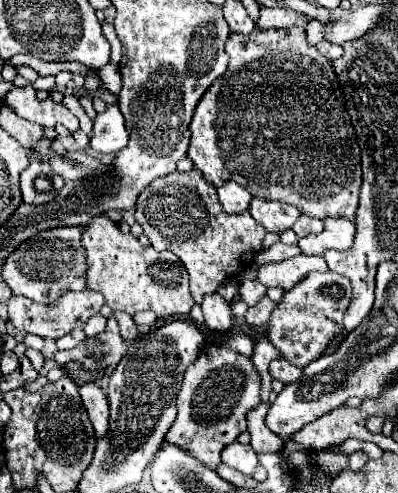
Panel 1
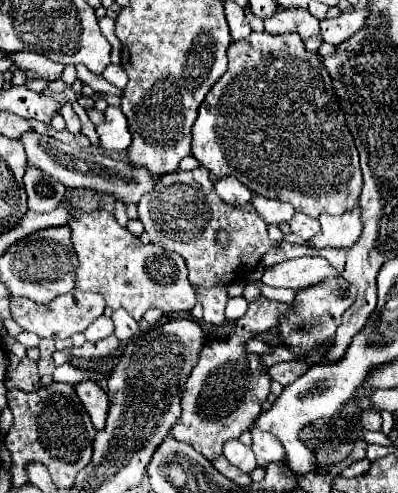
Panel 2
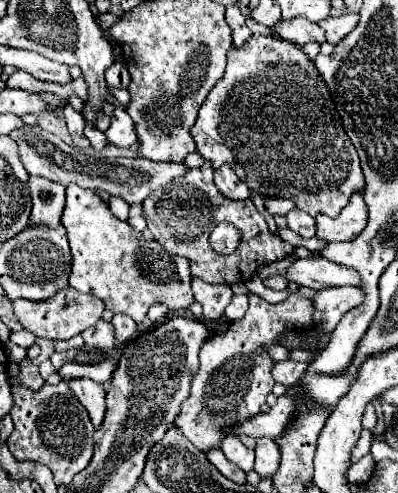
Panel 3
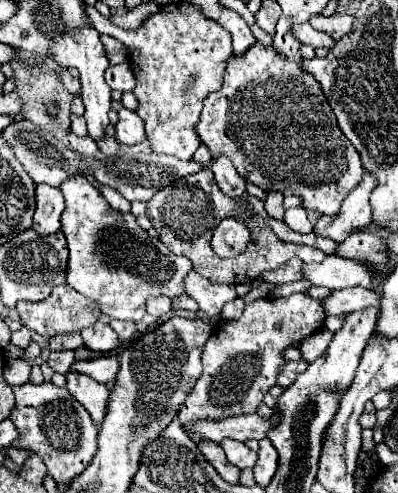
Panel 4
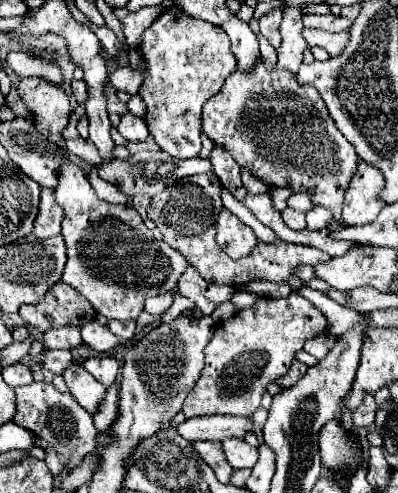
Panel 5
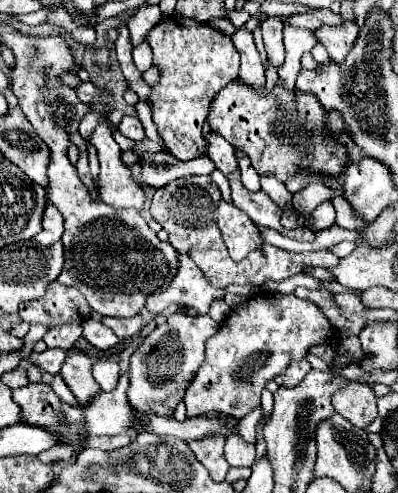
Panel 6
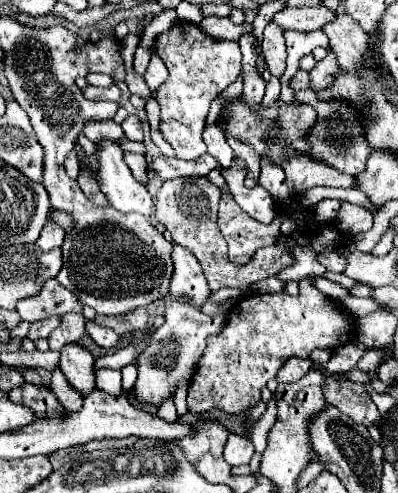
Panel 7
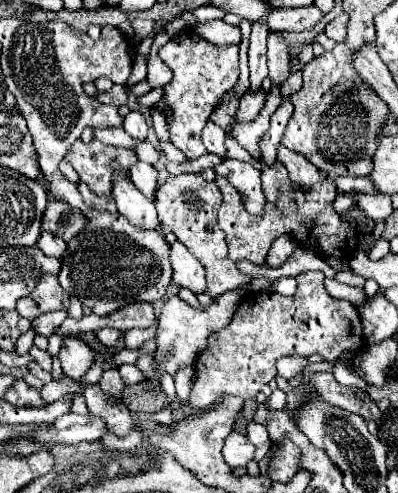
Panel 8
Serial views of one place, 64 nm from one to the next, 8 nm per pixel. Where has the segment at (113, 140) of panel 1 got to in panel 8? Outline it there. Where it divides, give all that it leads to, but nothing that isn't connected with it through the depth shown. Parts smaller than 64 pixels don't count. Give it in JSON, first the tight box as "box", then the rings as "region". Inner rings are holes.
{"box":[124,112,148,140],"region":[[[130,112],[126,118],[124,118],[124,130],[136,138],[136,140],[146,140],[146,134],[148,134],[148,124],[144,120],[144,116],[140,112]]]}

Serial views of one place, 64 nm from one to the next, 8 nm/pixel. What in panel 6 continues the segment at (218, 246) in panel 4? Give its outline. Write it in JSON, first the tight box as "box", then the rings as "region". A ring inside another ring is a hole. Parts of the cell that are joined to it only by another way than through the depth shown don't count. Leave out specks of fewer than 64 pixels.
{"box":[218,200,262,262],"region":[[[224,200],[218,206],[218,228],[230,252],[230,258],[236,262],[246,258],[248,252],[262,246],[260,232],[252,220],[248,220],[248,216],[242,216],[234,204],[228,204]]]}

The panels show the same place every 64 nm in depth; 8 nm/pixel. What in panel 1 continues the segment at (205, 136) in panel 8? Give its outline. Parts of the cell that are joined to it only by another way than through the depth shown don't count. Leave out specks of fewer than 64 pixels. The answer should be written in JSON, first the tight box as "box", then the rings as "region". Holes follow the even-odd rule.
{"box":[218,182,251,214],"region":[[[226,182],[218,188],[218,200],[226,214],[242,214],[249,208],[251,194],[236,182]]]}

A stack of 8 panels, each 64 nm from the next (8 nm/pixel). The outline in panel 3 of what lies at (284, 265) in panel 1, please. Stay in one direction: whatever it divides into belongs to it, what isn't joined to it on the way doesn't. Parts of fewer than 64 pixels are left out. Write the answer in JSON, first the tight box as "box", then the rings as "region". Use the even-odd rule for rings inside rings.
{"box":[264,258,360,290],"region":[[[298,258],[284,272],[268,276],[264,284],[272,290],[284,290],[288,284],[298,284],[306,288],[328,288],[328,286],[356,286],[360,284],[358,272],[352,268],[342,268],[330,260],[320,258]]]}

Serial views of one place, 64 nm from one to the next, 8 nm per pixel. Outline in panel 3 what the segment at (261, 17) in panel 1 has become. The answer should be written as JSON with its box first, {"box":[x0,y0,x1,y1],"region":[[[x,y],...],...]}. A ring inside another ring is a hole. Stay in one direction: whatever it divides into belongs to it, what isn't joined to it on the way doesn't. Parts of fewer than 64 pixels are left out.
{"box":[270,16,326,44],"region":[[[296,16],[292,20],[278,20],[270,30],[272,34],[278,34],[280,38],[286,38],[286,40],[294,40],[296,44],[308,44],[308,42],[324,44],[326,42],[324,30],[318,24],[304,20],[302,16]]]}

